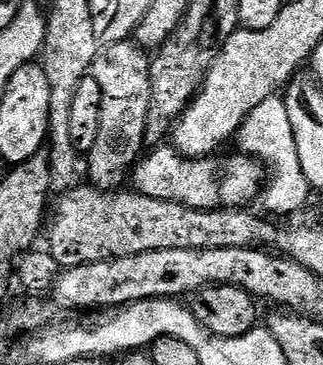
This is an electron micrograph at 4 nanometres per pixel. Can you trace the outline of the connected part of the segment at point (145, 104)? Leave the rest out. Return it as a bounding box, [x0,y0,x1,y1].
[86,39,152,191]

